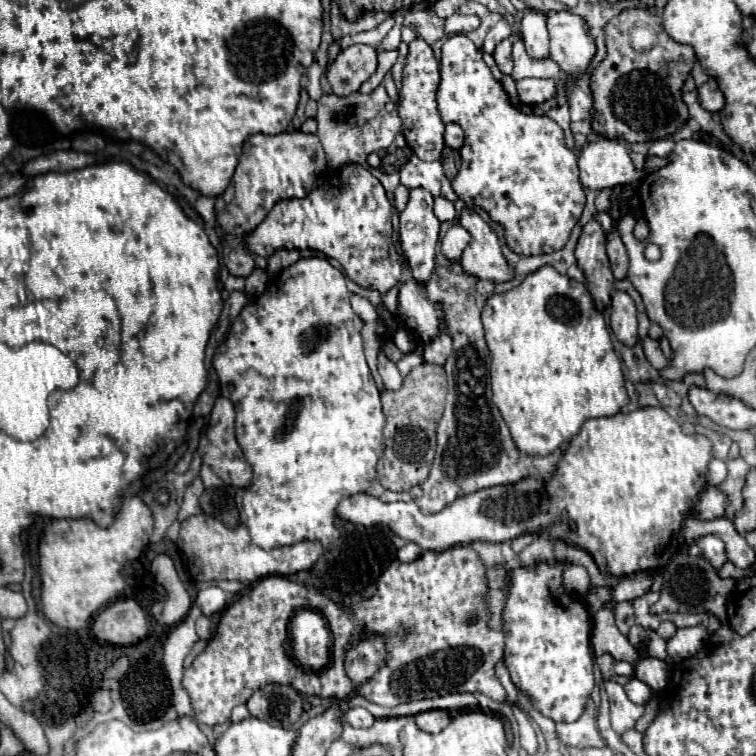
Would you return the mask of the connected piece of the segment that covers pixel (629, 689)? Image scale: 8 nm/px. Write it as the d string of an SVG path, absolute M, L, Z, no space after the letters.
M629 680L629 682L625 684L625 692L627 692L627 696L629 696L631 702L643 704L643 706L645 706L649 700L653 700L653 696L655 696L655 692L653 692L645 682L641 682L641 680Z

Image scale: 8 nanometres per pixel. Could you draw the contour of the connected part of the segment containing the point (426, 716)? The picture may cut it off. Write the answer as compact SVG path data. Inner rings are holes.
M429 710L429 712L421 712L415 716L415 724L423 732L429 732L429 734L441 732L449 722L451 722L451 718L445 710Z

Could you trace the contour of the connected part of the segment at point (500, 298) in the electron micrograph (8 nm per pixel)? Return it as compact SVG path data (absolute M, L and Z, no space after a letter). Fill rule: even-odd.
M543 266L529 274L513 292L489 296L481 314L491 352L493 402L507 422L521 454L547 456L569 442L589 418L613 416L629 404L621 362L613 350L603 314L595 308L585 284Z

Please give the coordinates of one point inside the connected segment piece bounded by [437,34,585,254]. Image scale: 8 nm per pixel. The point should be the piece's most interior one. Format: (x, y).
(517, 167)

